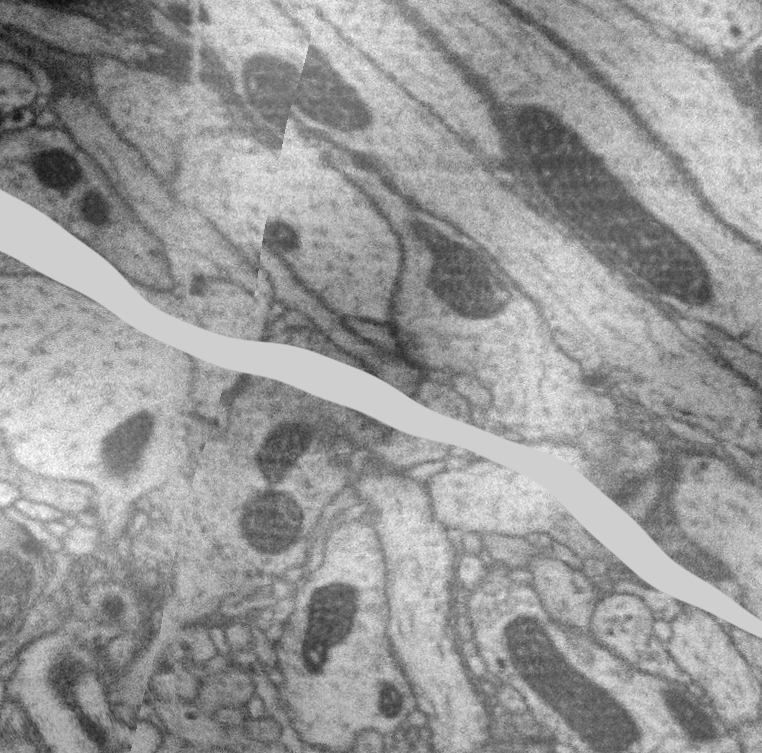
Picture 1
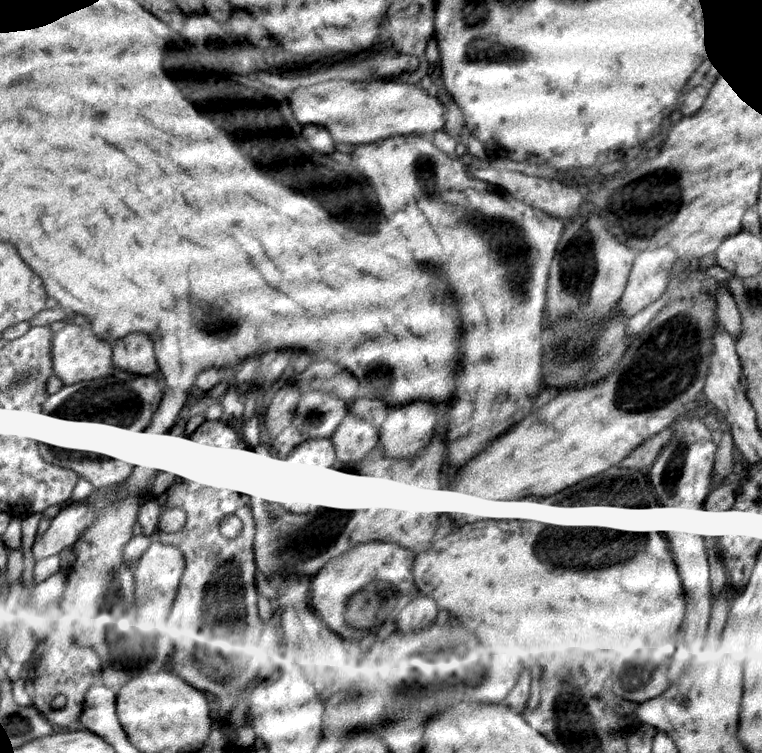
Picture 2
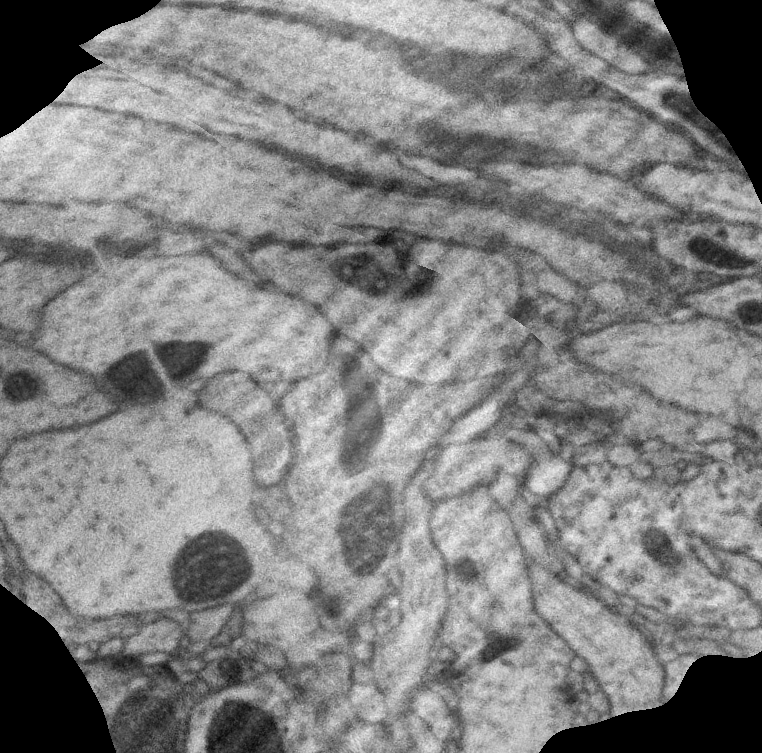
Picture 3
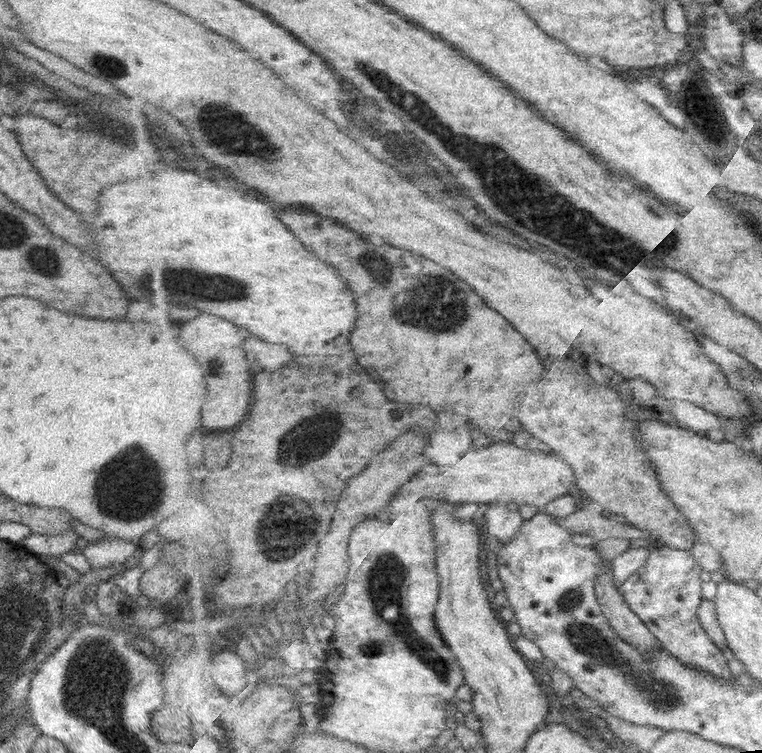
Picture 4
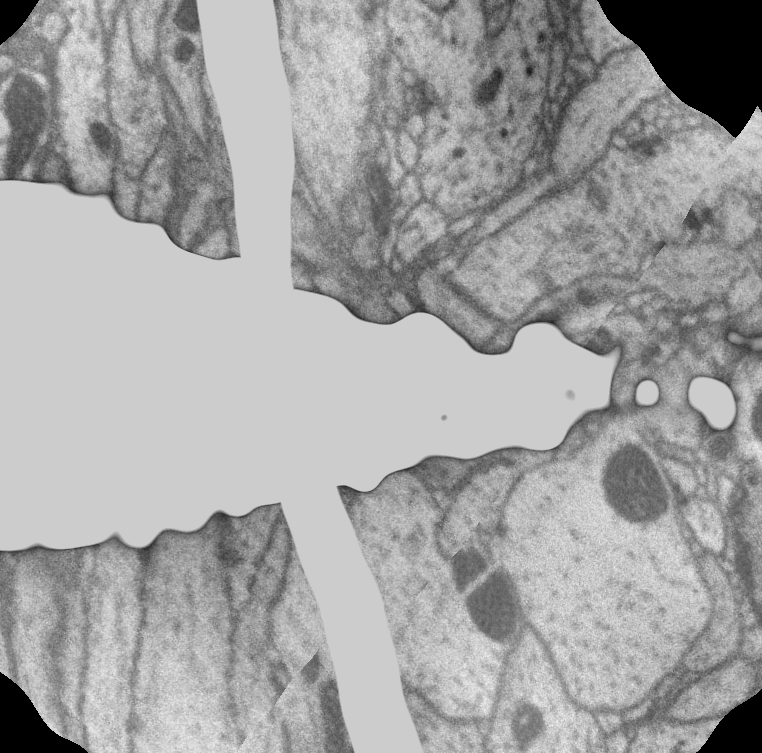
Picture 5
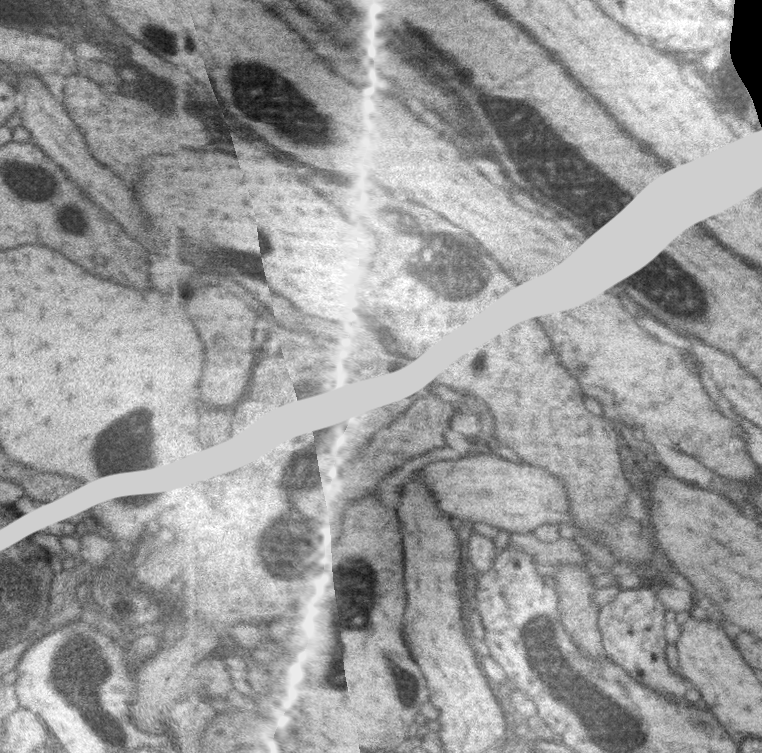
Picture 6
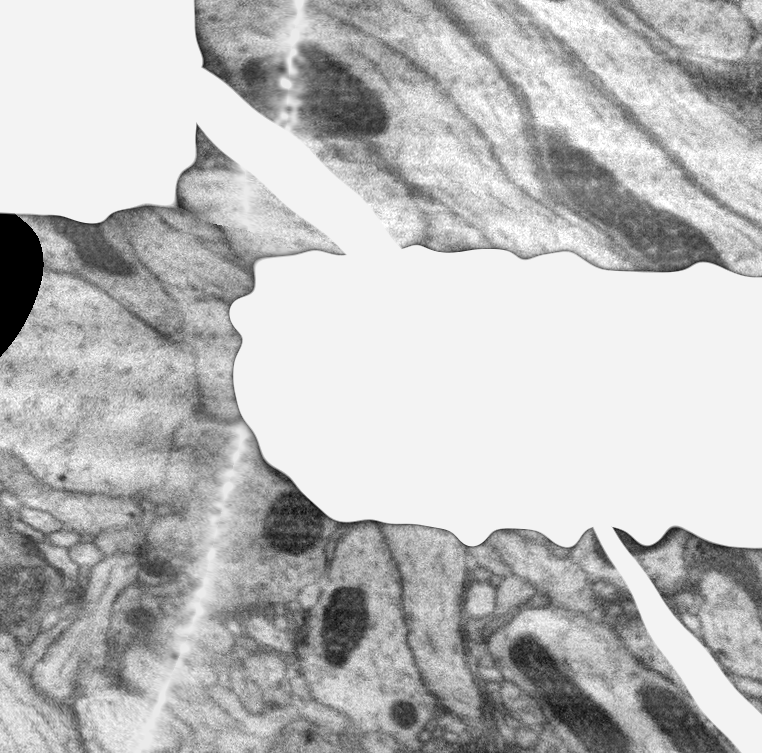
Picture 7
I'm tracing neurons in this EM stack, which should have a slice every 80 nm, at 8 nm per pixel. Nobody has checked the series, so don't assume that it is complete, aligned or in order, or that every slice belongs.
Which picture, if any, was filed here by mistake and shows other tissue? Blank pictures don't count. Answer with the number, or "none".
2

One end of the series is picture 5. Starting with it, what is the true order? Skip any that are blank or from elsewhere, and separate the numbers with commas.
5, 3, 4, 6, 1, 7

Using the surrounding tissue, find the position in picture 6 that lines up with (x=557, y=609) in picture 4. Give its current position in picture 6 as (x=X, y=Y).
(x=525, y=637)

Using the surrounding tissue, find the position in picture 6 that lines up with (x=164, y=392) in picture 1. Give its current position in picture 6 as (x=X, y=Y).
(x=164, y=378)

